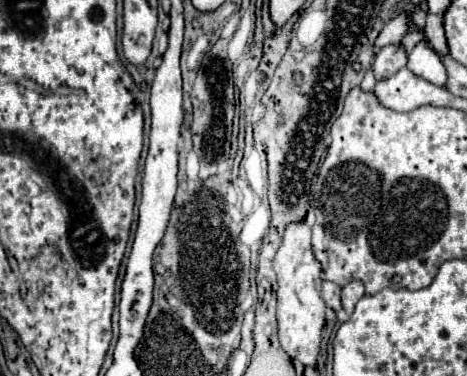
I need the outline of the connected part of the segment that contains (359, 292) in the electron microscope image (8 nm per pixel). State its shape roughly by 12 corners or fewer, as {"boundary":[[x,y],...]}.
{"boundary":[[361,281],[343,287],[341,303],[351,315],[355,303],[365,295]]}

